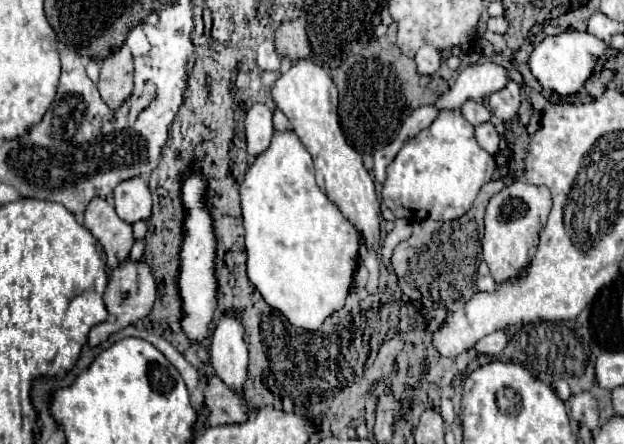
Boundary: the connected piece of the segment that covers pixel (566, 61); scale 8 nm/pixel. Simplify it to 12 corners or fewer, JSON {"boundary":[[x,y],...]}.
{"boundary":[[568,31],[530,55],[544,89],[578,93],[606,43]]}

